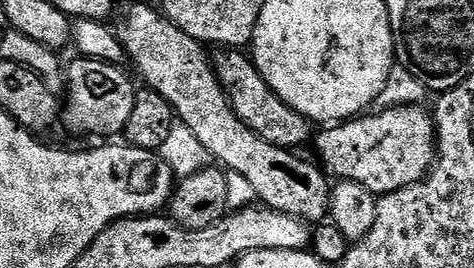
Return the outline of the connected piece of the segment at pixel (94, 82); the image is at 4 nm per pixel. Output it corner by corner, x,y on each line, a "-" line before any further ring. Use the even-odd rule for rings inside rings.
76,56
74,60
65,69
65,108
61,113
65,125
67,121
73,132
99,137
95,139
111,139
114,133
122,134
133,111
137,85
122,73
120,66
94,61
92,57

